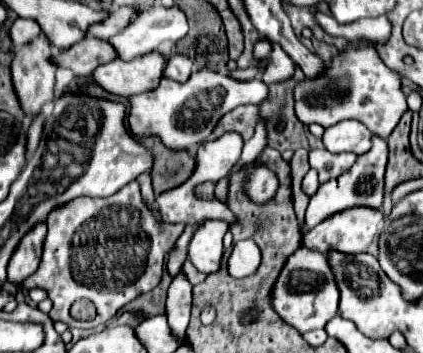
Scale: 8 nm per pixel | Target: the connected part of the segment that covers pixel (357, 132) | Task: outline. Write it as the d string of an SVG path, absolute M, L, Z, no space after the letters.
M339 121L325 129L323 145L331 153L351 151L355 155L361 155L371 145L371 133L361 121Z

